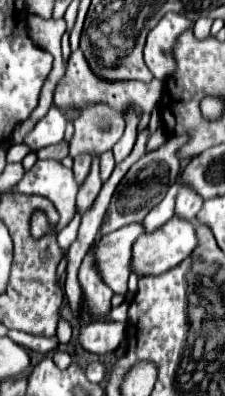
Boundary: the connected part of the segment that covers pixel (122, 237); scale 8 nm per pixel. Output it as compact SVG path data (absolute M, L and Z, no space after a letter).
M140 223L126 225L114 233L108 233L98 241L98 249L94 249L94 261L98 261L98 269L102 269L102 279L110 289L118 295L128 293L128 273L132 259L132 243L144 233Z

